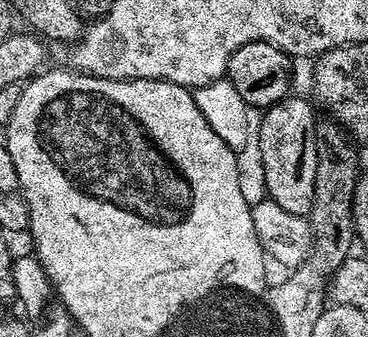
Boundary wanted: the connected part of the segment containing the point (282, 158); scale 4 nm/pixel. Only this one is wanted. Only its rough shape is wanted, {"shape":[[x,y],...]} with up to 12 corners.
{"shape":[[279,99],[258,136],[267,198],[308,217],[317,108]]}

